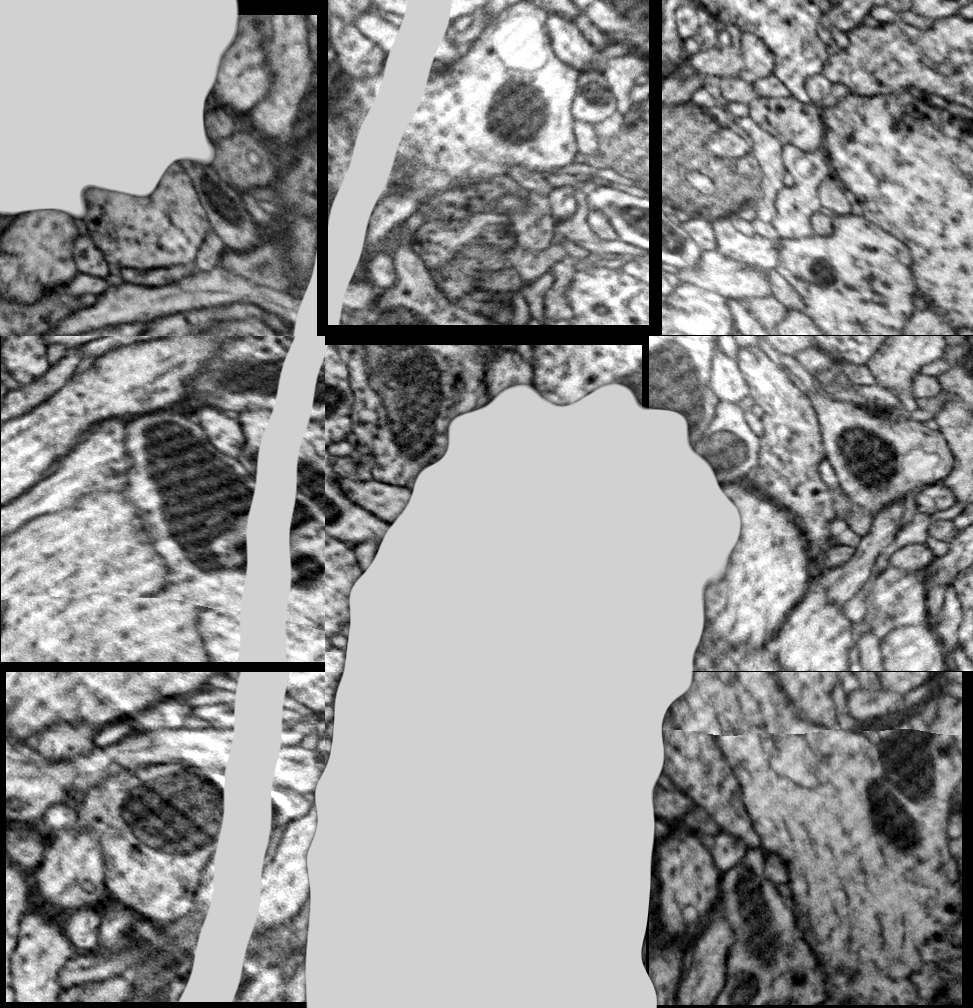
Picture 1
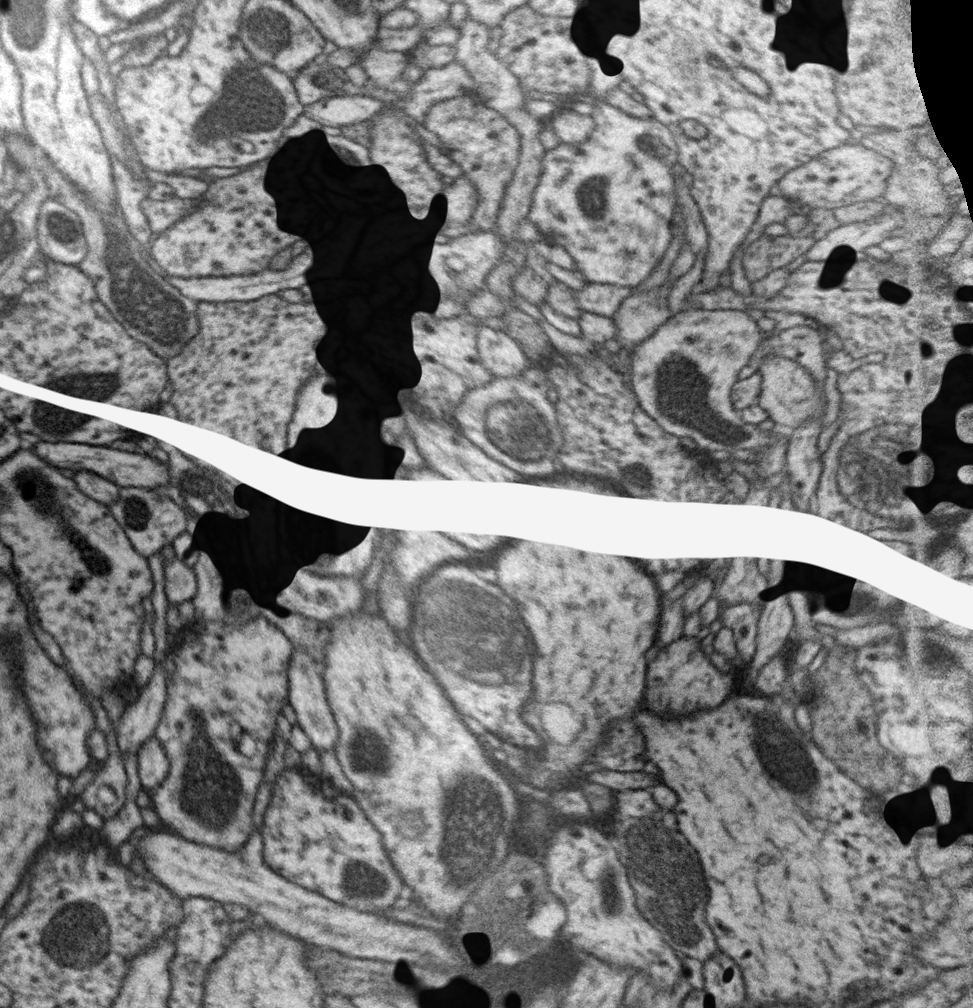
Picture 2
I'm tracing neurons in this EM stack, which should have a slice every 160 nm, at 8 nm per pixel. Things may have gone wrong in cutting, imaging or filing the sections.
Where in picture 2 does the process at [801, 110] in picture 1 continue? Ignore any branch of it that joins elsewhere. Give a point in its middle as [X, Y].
[549, 51]

